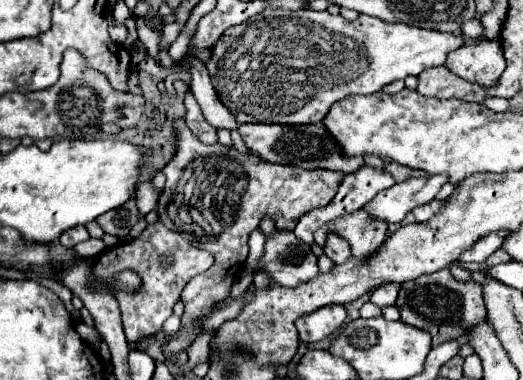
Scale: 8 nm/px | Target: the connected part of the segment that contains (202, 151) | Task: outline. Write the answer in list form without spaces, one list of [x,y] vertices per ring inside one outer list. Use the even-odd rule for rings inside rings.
[[[182,118],[174,122],[174,136],[176,152],[162,170],[166,174],[166,184],[158,200],[158,218],[166,228],[178,232],[192,246],[208,250],[214,256],[214,266],[192,278],[184,288],[180,298],[184,302],[182,324],[186,330],[162,348],[166,358],[186,350],[194,338],[190,330],[192,320],[204,316],[204,312],[210,312],[216,302],[230,294],[232,284],[246,264],[248,236],[260,226],[260,222],[270,218],[278,230],[292,232],[296,228],[296,220],[300,220],[304,212],[330,204],[344,178],[342,172],[294,168],[288,164],[262,160],[252,152],[242,154],[234,146],[224,146],[218,142],[204,144],[190,132],[186,120]]]

